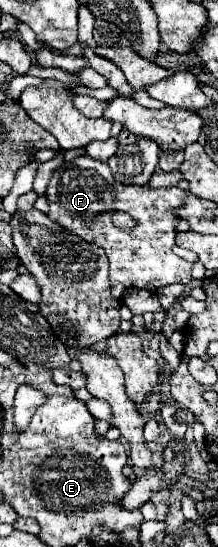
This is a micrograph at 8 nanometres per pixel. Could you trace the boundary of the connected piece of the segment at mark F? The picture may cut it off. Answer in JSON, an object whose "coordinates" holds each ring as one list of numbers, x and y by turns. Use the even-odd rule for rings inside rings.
{"coordinates":[[89,155,65,161,53,171,53,177,45,193,49,201,47,217,59,223,63,229,79,235,81,239,103,247,109,259,111,295,123,299,129,289,157,291,171,283,191,281,191,263,177,257,171,249,177,235,177,209,185,203,185,191,179,187,171,189,149,189,147,185,123,185,117,183,107,163,97,163],[115,211,129,213,135,219,133,229,117,229,111,223]]}

